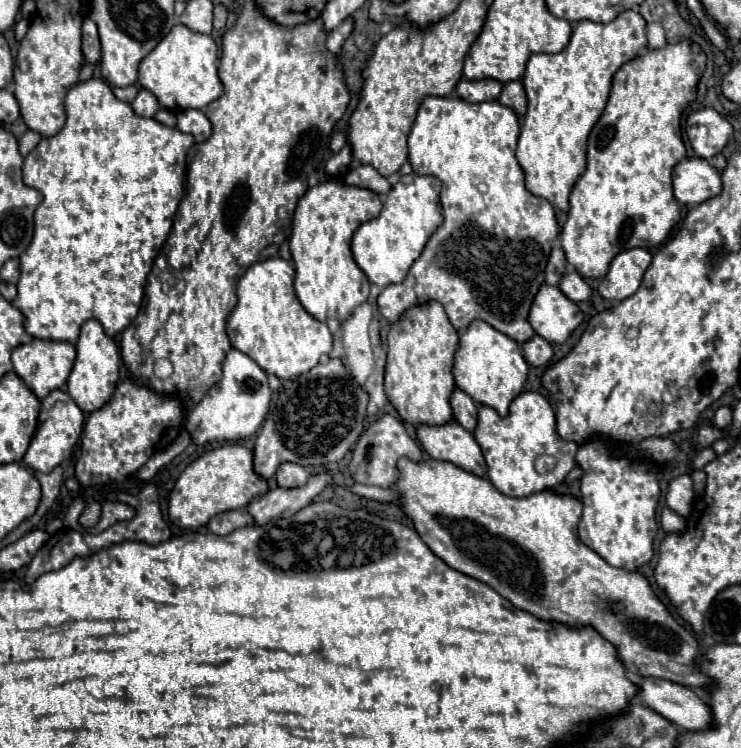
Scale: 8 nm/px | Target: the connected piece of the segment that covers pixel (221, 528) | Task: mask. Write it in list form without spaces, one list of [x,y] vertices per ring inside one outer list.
[[[231,510],[231,512],[223,512],[223,514],[213,516],[207,524],[207,530],[217,536],[225,536],[237,528],[251,526],[251,524],[253,524],[253,518],[249,518],[249,514],[245,510]]]

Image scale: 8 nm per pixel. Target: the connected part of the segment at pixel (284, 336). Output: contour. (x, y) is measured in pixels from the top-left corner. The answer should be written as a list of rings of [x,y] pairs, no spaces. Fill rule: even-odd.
[[[269,258],[249,266],[237,284],[237,306],[227,322],[233,348],[253,358],[267,374],[275,374],[283,380],[309,372],[333,346],[327,324],[313,318],[297,300],[293,276],[293,264],[283,258]]]

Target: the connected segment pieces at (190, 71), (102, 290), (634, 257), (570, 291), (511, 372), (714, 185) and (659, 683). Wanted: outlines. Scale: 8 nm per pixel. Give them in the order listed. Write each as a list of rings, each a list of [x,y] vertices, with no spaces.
[[[177,24],[155,46],[155,50],[149,52],[141,60],[139,84],[157,96],[161,108],[203,110],[209,102],[221,96],[221,80],[217,76],[217,62],[219,62],[219,48],[209,34],[199,34],[189,30],[185,24]]]
[[[89,78],[85,82],[77,82],[65,100],[65,110],[67,110],[67,122],[63,126],[63,130],[55,136],[49,138],[41,138],[41,142],[37,144],[37,148],[33,152],[29,152],[25,156],[23,162],[23,182],[31,188],[37,188],[43,194],[43,202],[37,206],[35,210],[35,234],[33,240],[29,244],[29,248],[19,256],[21,260],[21,278],[17,282],[17,298],[13,300],[13,306],[21,310],[21,314],[25,316],[25,330],[27,334],[31,334],[33,338],[43,338],[43,340],[65,340],[75,344],[79,338],[79,328],[83,322],[95,318],[103,324],[105,334],[115,336],[121,330],[125,330],[133,318],[137,316],[139,308],[141,308],[141,300],[143,300],[143,290],[145,290],[145,282],[147,282],[147,274],[153,266],[153,260],[157,258],[161,246],[165,244],[171,226],[173,226],[173,216],[179,208],[179,202],[185,194],[183,188],[183,180],[185,180],[185,164],[187,164],[187,150],[193,146],[193,136],[185,134],[177,128],[169,128],[161,122],[157,122],[155,118],[145,118],[145,116],[137,116],[135,110],[131,108],[131,104],[121,102],[115,98],[111,86],[105,80],[99,78]]]
[[[629,248],[611,260],[609,272],[599,284],[599,294],[607,300],[625,300],[641,284],[641,276],[651,264],[651,254],[645,248]]]
[[[567,272],[561,282],[559,282],[559,288],[563,290],[563,294],[573,300],[573,302],[585,302],[591,298],[593,290],[591,286],[585,282],[585,278],[579,274],[579,272]]]
[[[473,320],[469,328],[459,336],[459,348],[453,356],[453,376],[457,388],[469,394],[477,404],[491,406],[499,416],[507,414],[511,400],[523,390],[529,366],[521,354],[519,344],[495,330],[483,320]]]
[[[683,158],[673,168],[673,194],[685,206],[697,206],[721,194],[721,172],[703,158]]]
[[[643,678],[643,682],[639,682],[639,698],[683,730],[699,732],[713,728],[711,706],[681,684],[661,678]]]

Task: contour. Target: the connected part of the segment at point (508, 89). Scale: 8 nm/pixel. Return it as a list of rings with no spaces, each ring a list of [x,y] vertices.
[[[519,80],[503,84],[499,102],[501,102],[503,106],[515,110],[517,116],[525,116],[525,112],[527,112],[527,96],[525,96],[525,88],[523,88],[523,84],[521,84]]]

